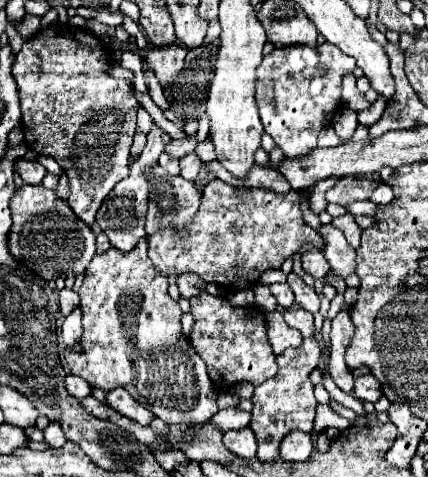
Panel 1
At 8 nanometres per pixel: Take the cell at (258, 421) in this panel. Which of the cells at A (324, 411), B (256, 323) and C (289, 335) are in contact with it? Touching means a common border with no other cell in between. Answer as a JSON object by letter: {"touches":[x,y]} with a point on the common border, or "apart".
{"A":{"touches":[314,418]},"B":{"touches":[272,376]},"C":{"touches":[292,347]}}

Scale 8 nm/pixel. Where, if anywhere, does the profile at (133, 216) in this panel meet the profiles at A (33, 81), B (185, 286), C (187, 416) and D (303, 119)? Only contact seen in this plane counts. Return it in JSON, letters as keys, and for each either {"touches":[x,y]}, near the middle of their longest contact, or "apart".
{"A":{"touches":[112,190]},"B":"apart","C":{"touches":[128,250]},"D":"apart"}

